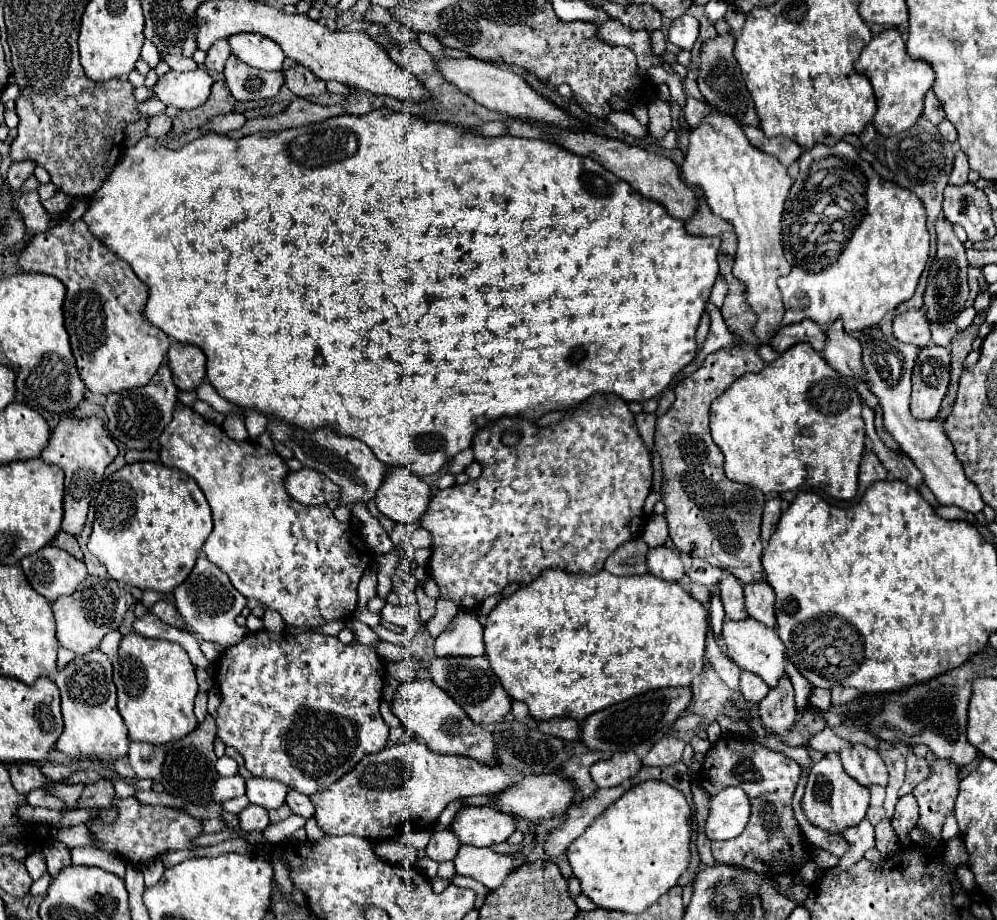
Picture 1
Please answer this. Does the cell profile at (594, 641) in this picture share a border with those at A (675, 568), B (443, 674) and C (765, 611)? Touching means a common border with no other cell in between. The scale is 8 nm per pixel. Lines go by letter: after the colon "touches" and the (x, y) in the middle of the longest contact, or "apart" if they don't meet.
A: touches (662, 579)
B: touches (498, 677)
C: apart

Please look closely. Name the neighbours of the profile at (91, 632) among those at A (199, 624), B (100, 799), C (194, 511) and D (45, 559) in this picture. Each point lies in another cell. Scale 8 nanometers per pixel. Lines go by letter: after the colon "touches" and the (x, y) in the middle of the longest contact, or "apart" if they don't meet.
A: apart
B: apart
C: touches (119, 583)
D: touches (68, 594)

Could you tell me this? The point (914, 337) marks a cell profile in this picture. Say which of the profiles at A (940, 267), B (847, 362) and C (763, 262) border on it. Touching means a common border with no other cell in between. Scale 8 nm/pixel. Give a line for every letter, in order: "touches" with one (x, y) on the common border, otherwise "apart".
A: touches (926, 315)
B: apart
C: apart

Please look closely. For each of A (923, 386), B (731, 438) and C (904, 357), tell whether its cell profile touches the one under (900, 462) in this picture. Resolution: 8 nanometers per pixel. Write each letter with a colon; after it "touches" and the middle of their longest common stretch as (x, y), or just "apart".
A: apart
B: touches (863, 422)
C: touches (913, 463)

